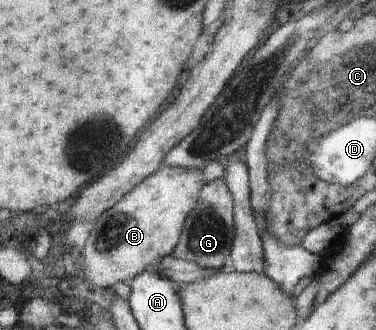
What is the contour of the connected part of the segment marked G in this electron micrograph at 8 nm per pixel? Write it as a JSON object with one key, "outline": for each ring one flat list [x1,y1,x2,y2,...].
{"outline":[[223,179,206,182,198,192,198,199,193,210,185,217,178,243,175,245,171,254,175,258,190,260,208,269,220,270,223,262,229,258,234,239,234,222,234,202,226,182]]}

